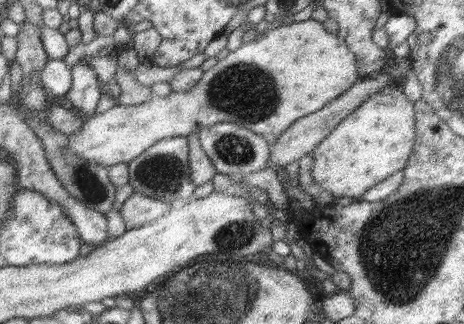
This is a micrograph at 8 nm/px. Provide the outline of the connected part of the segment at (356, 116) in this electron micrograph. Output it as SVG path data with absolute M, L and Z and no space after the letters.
M385 86L381 91L365 98L363 102L353 109L349 116L345 116L337 128L333 128L323 140L312 150L313 168L310 175L319 188L330 193L333 198L350 197L353 200L360 200L361 196L377 184L385 180L387 176L403 170L408 162L409 153L413 151L415 143L415 112L413 102L409 101L402 93L399 86Z

